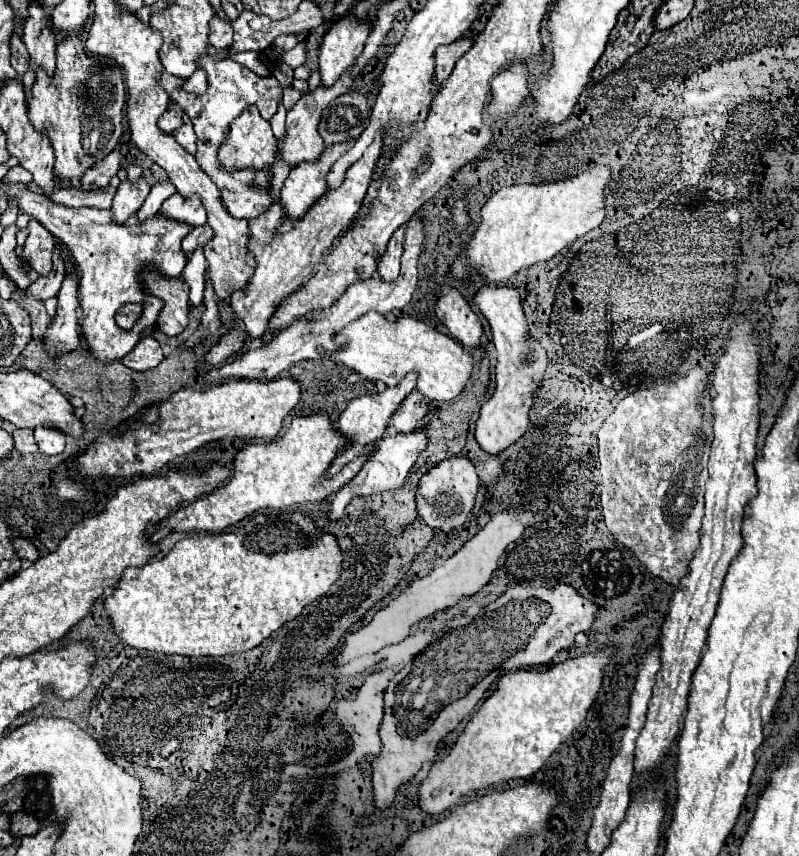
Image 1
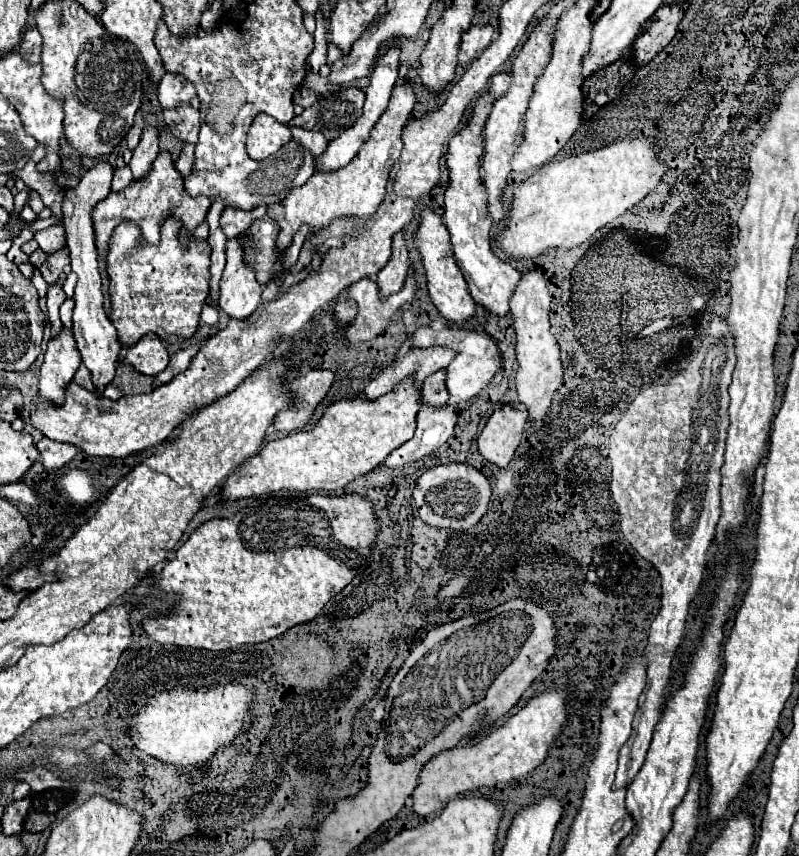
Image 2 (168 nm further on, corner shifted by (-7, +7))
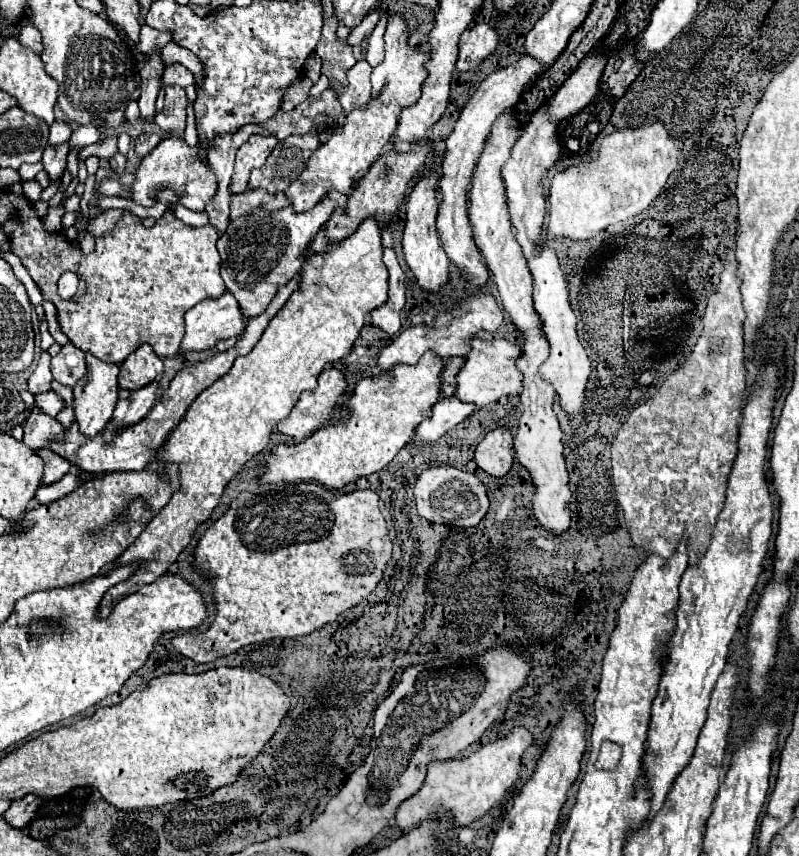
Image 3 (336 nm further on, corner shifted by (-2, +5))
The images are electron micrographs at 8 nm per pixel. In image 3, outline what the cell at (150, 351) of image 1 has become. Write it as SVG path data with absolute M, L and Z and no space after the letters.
M143 343L133 351L123 363L121 363L121 373L119 373L119 387L123 389L139 389L157 379L157 375L163 373L163 361L161 357L153 351L151 345Z

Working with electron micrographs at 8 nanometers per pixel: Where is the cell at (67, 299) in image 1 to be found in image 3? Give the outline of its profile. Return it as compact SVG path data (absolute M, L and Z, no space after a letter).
M39 407L31 409L31 415L25 421L23 429L23 443L35 451L41 447L49 447L49 439L61 439L63 435L63 425L55 417L43 413Z

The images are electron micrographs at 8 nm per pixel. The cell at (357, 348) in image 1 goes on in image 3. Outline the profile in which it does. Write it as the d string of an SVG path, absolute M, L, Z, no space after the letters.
M469 339L471 353L465 357L461 371L457 373L457 387L455 397L467 403L475 403L479 407L491 405L499 401L503 395L519 395L521 393L521 379L523 375L515 367L517 355L521 355L519 345L509 343L505 339Z

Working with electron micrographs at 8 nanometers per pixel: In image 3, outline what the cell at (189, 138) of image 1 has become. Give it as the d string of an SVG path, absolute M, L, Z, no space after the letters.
M165 87L165 107L155 115L155 123L169 135L183 135L189 99L181 87Z

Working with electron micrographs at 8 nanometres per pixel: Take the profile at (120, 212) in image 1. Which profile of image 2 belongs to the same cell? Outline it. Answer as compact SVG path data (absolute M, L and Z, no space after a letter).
M146 115L140 143L132 151L132 159L128 163L134 173L134 179L142 179L150 171L150 165L158 157L158 151L160 151L158 149L158 121L154 115Z

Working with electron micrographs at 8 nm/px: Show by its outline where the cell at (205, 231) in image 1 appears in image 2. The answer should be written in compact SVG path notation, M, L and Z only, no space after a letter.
M262 205L258 209L252 209L250 213L246 213L244 209L226 209L222 213L220 225L228 237L236 237L238 233L246 231L252 225L252 221L264 217L264 213L266 213L266 207Z

